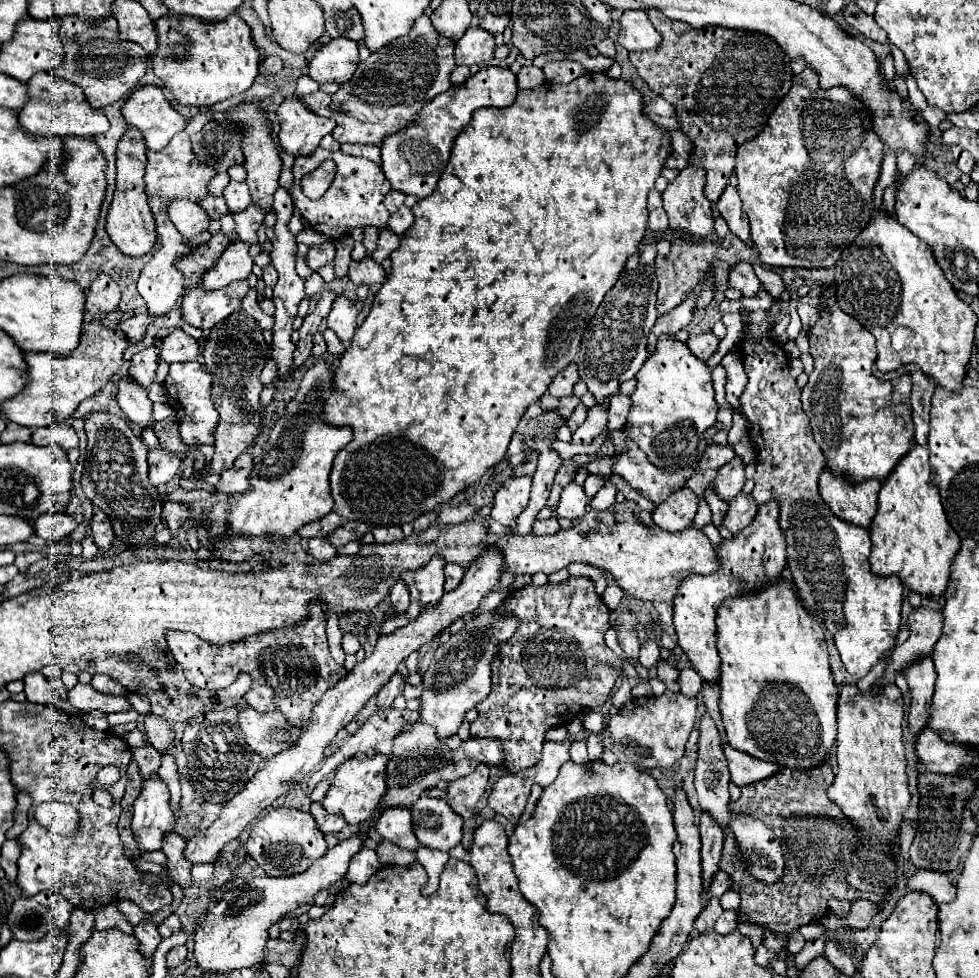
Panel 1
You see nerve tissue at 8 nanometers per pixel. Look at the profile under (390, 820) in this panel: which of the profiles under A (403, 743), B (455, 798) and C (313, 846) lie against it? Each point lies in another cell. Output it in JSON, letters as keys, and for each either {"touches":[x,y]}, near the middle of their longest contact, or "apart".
{"A":{"touches":[394,806]},"B":"apart","C":"apart"}

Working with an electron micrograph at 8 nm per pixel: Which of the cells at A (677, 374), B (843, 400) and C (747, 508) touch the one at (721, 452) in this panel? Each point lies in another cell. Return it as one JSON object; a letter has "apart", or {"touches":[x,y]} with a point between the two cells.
{"A":{"touches":[702,454]},"B":"apart","C":"apart"}

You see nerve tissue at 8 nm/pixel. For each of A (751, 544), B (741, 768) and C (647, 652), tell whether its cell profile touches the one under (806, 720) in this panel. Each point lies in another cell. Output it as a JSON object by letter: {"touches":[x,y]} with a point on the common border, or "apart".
{"A":{"touches":[716,623]},"B":{"touches":[754,757]},"C":"apart"}

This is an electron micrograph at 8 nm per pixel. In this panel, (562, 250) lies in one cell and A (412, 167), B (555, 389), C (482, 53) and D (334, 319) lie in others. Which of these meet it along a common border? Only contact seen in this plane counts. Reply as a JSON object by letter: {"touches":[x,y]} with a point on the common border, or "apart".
{"A":{"touches":[460,132]},"B":{"touches":[556,375]},"C":"apart","D":{"touches":[353,335]}}

